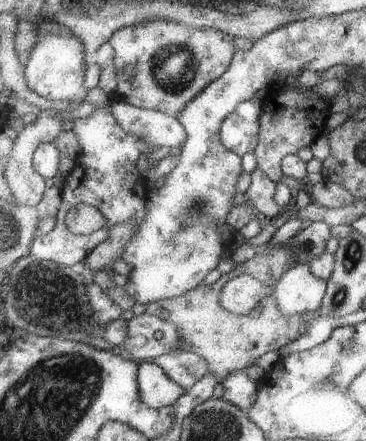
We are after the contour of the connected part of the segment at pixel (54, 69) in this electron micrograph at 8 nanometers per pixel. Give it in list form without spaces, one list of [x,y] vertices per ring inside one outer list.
[[[40,34],[37,44],[31,50],[31,60],[25,72],[29,88],[39,96],[47,100],[63,100],[79,104],[85,96],[85,76],[87,76],[85,46],[77,36]]]

